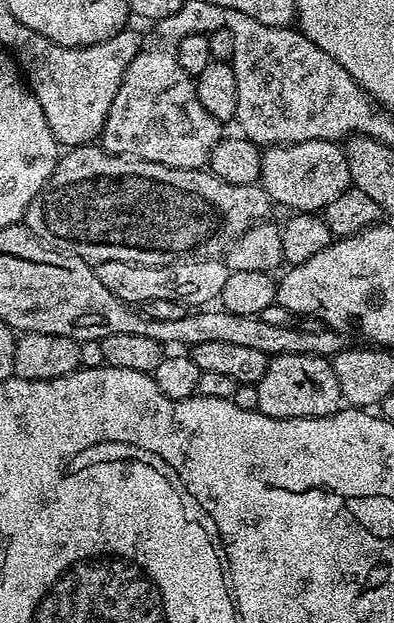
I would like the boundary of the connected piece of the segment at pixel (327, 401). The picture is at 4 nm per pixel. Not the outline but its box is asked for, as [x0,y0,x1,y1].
[255,355,344,419]

